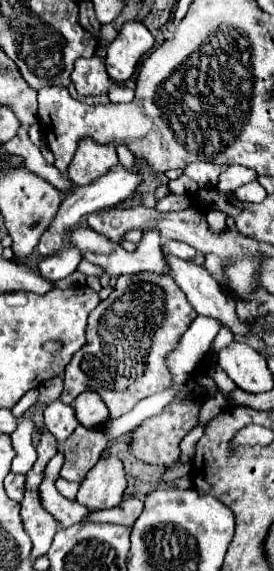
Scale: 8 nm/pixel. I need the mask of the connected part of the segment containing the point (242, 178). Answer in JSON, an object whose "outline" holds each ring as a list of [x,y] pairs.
{"outline":[[[228,166],[220,174],[220,180],[218,180],[216,188],[220,192],[234,192],[238,186],[248,184],[252,180],[256,180],[256,174],[250,168],[244,168],[244,166]]]}

